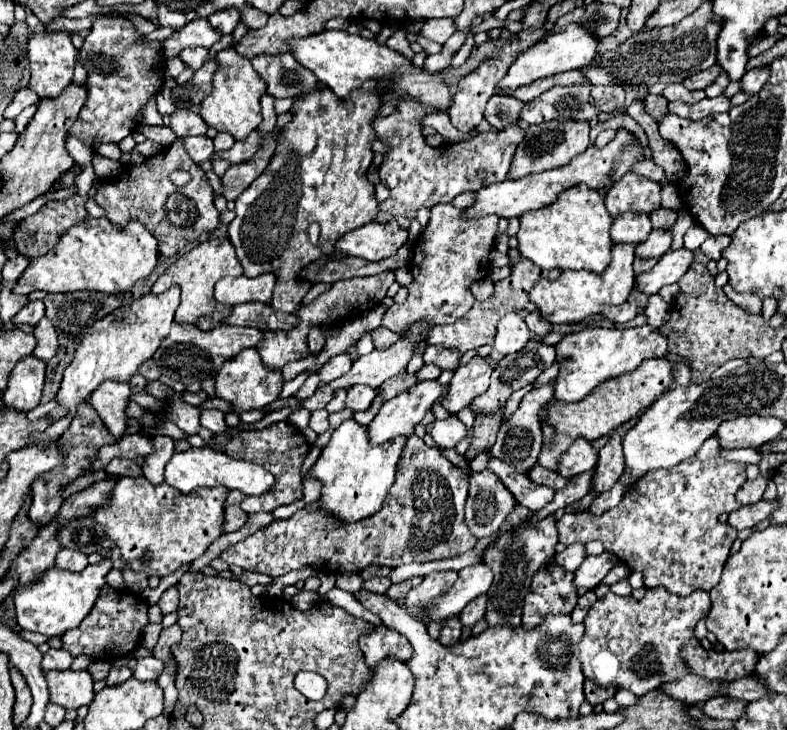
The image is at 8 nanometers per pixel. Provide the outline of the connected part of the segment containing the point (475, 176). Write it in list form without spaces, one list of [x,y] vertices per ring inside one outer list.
[[[408,101],[408,103],[400,103],[394,113],[390,113],[388,117],[378,117],[374,121],[374,129],[380,137],[380,141],[386,141],[390,145],[388,155],[384,157],[384,163],[380,165],[380,181],[390,189],[390,199],[380,203],[380,213],[376,217],[376,221],[390,221],[396,219],[400,227],[410,227],[410,221],[416,217],[416,211],[420,207],[434,207],[438,203],[450,203],[456,195],[464,193],[464,191],[478,191],[490,183],[498,183],[504,181],[510,169],[510,161],[512,155],[520,143],[520,139],[524,139],[524,131],[518,125],[508,125],[502,131],[488,131],[488,133],[480,133],[474,139],[466,139],[462,143],[444,143],[440,147],[430,147],[424,143],[424,135],[422,135],[422,123],[420,119],[424,115],[430,115],[434,111],[428,111],[428,107],[420,107],[420,103],[416,101]]]

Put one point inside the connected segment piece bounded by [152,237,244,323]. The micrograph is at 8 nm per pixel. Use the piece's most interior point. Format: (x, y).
(197, 271)

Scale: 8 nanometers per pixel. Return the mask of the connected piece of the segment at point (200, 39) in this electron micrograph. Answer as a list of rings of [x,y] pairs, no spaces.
[[[194,19],[182,29],[174,31],[170,39],[164,41],[164,55],[176,57],[186,47],[206,47],[210,49],[216,41],[220,41],[220,33],[206,19]]]

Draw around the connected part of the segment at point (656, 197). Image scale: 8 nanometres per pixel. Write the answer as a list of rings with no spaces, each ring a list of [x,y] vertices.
[[[628,173],[606,193],[606,209],[612,217],[626,211],[652,213],[660,207],[660,189],[660,183],[640,177],[636,173]]]

